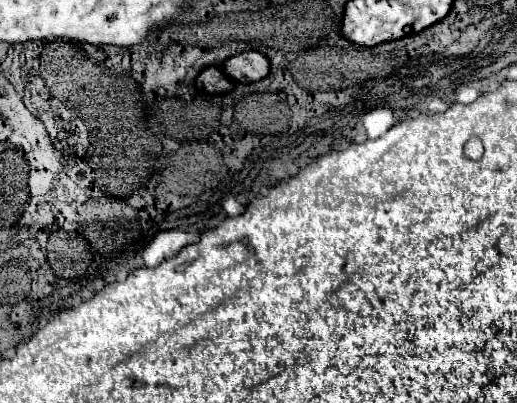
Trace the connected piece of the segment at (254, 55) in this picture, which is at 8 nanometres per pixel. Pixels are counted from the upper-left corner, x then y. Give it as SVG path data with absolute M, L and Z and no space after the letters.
M246 50L224 62L224 72L238 82L256 82L268 76L270 60L266 54L256 50Z

